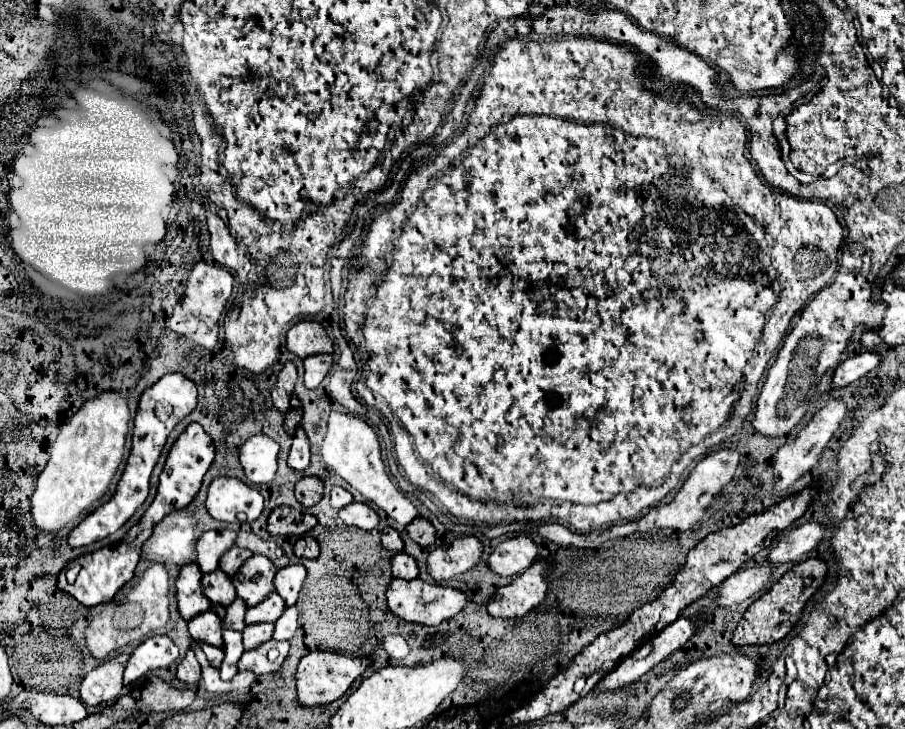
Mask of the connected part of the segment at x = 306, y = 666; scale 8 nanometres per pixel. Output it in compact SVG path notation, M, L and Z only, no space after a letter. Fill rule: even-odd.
M313 651L307 653L295 673L295 681L297 681L297 699L301 705L325 705L331 703L335 699L339 699L349 687L351 683L361 677L369 667L373 667L375 659L373 657L345 657L339 655L335 651Z

